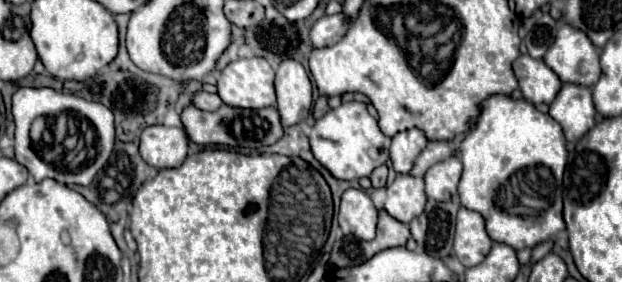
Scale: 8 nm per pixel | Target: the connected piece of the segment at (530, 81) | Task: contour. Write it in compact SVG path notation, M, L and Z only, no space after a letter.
M522 54L512 62L512 72L522 96L532 104L550 104L562 86L558 76L542 60L534 60L528 54Z

